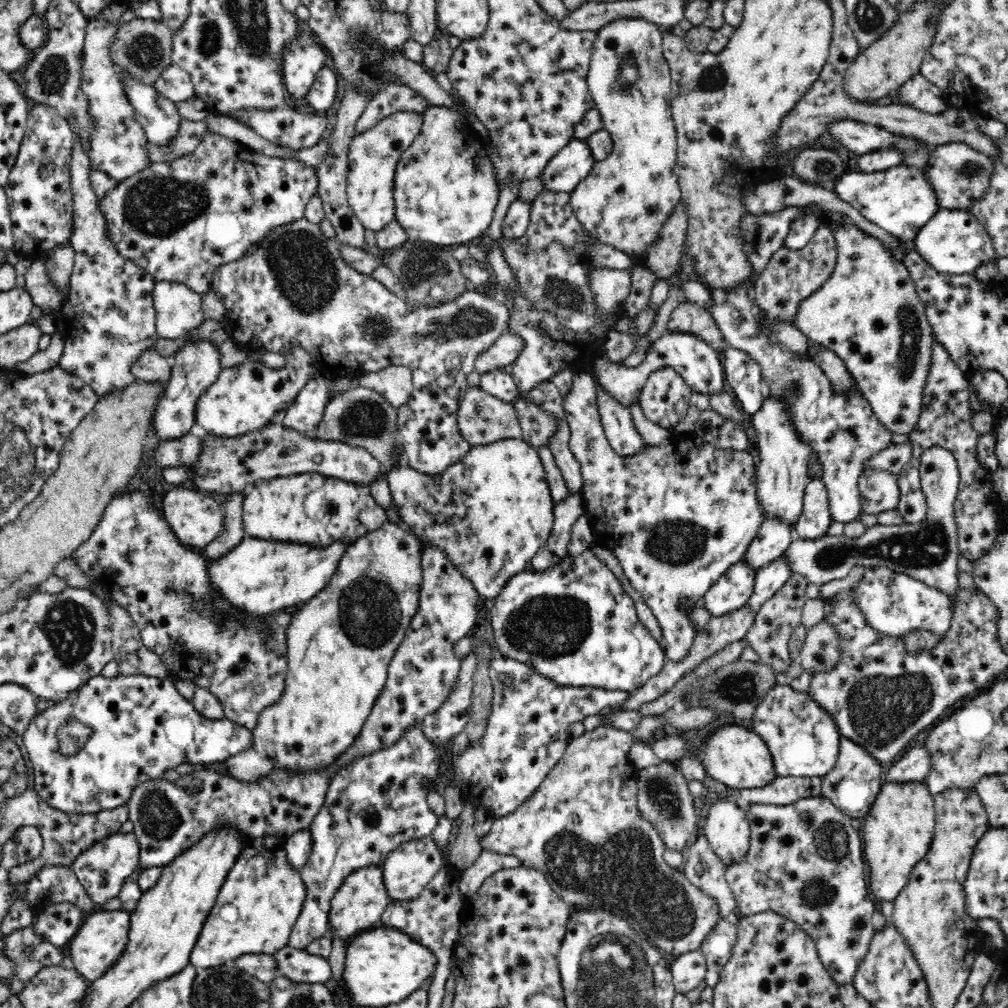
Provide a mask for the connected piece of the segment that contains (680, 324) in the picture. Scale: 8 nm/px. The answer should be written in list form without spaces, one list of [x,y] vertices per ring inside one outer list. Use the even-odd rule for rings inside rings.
[[[688,299],[677,302],[668,320],[668,330],[690,332],[709,342],[716,352],[725,350],[720,331],[710,313]]]

